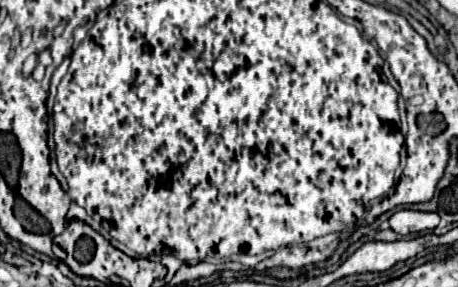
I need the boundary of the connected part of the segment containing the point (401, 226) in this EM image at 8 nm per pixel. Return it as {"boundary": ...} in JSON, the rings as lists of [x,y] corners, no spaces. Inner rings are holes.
{"boundary":[[[400,209],[390,217],[390,225],[396,233],[400,235],[410,235],[410,233],[422,233],[422,231],[432,231],[440,223],[440,215],[436,213],[422,213],[422,211],[410,211],[410,209]]]}

